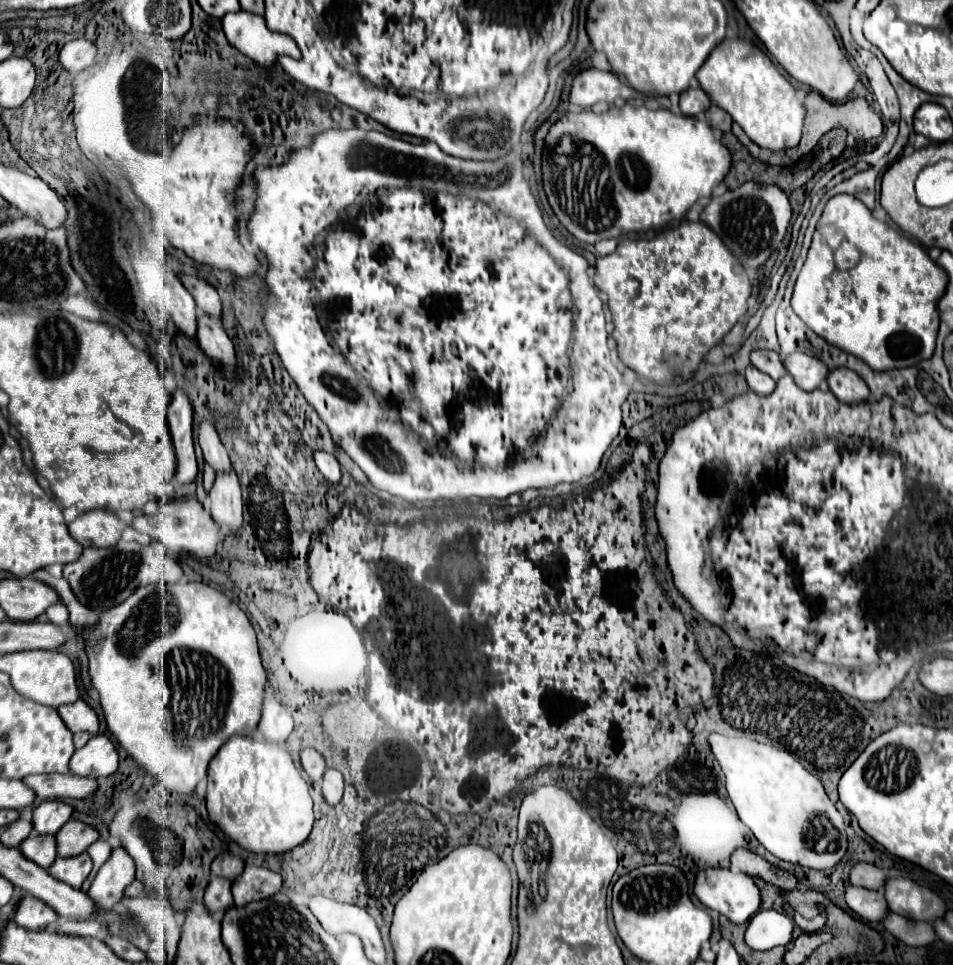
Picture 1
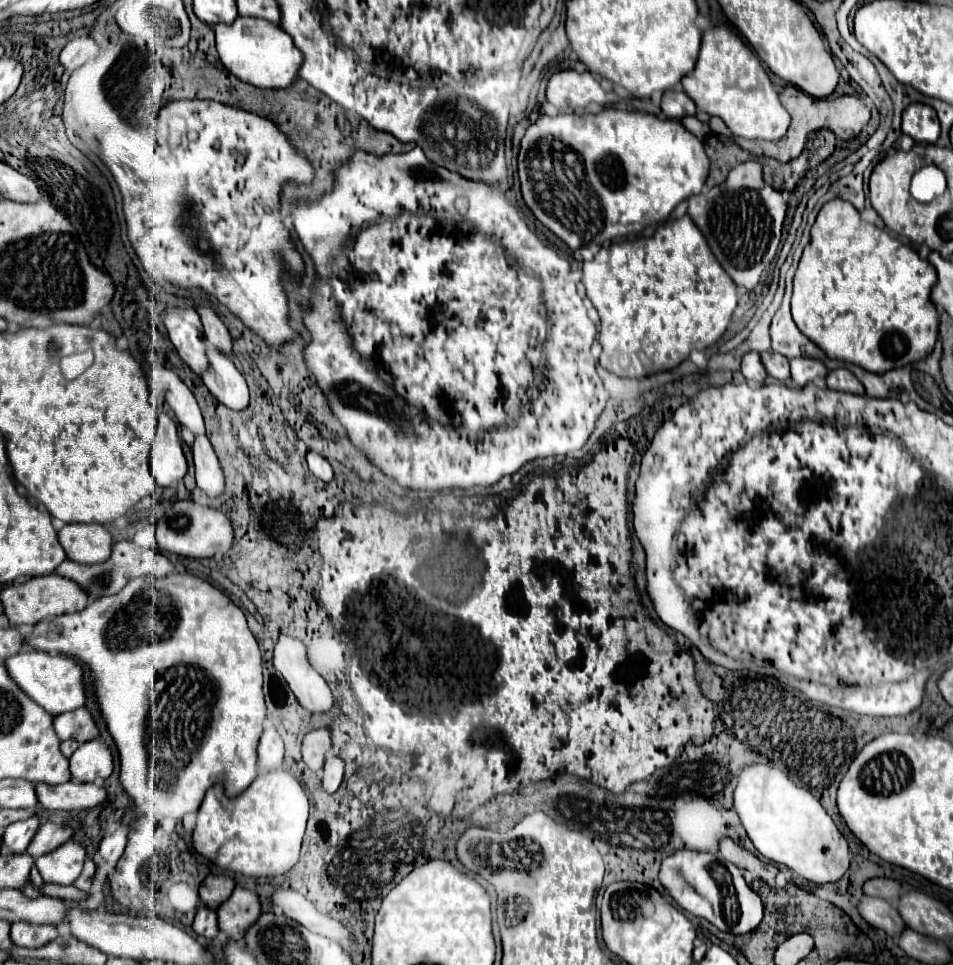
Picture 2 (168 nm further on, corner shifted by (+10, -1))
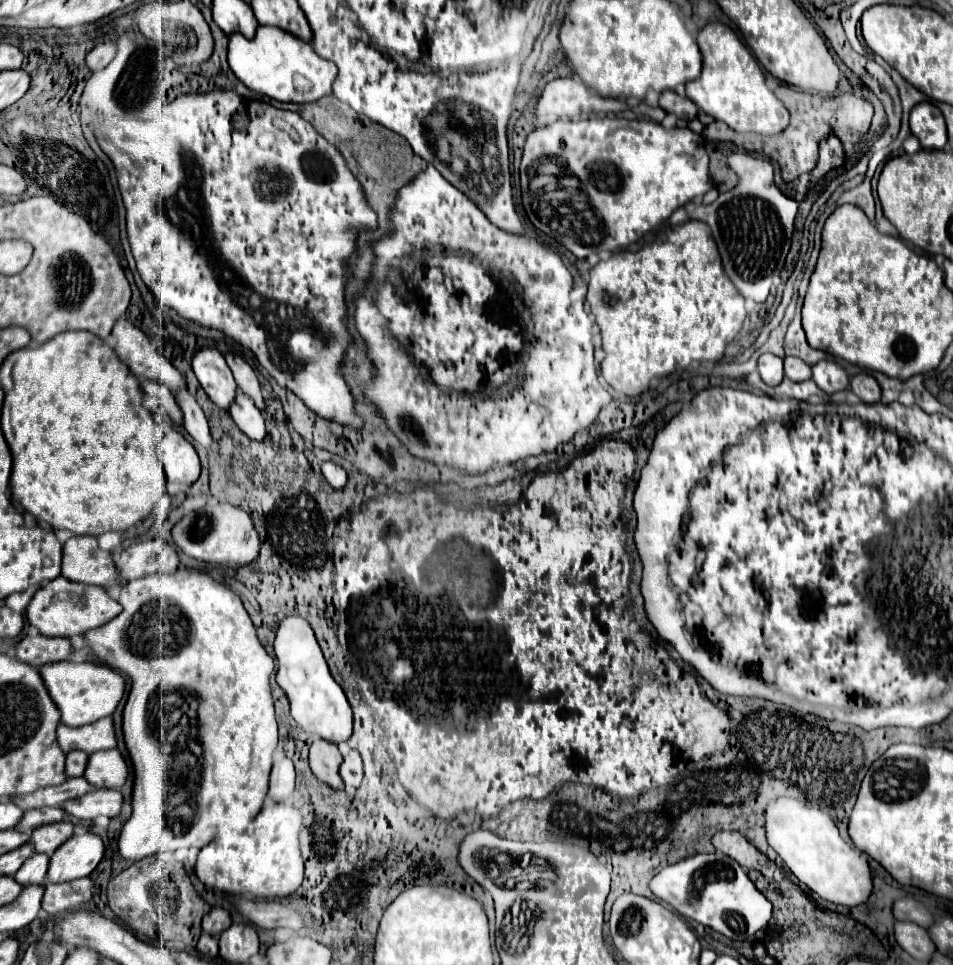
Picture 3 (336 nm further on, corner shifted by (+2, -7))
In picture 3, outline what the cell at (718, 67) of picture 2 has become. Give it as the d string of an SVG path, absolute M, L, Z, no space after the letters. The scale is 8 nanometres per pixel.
M712 22L700 30L696 40L702 50L702 72L698 80L686 84L686 96L700 110L710 114L714 120L726 122L740 134L754 132L762 136L774 136L788 128L790 114L786 106L766 86L766 78L758 60L730 26Z

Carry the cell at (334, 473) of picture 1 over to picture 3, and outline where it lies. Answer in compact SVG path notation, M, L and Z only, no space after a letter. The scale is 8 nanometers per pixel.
M324 462L322 464L322 474L324 474L324 478L328 480L330 486L344 488L344 484L346 484L346 470L342 466L338 466L334 462Z

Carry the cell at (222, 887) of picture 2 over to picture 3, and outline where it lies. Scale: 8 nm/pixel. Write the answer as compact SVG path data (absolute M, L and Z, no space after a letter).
M214 906L202 920L202 930L210 932L212 936L218 936L220 932L224 932L228 926L232 924L230 912L222 906Z

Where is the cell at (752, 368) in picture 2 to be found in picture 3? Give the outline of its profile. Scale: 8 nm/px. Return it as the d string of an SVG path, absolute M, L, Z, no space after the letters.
M762 354L758 358L758 372L762 376L762 380L768 386L778 386L782 376L784 376L784 364L782 358L774 356L774 354Z

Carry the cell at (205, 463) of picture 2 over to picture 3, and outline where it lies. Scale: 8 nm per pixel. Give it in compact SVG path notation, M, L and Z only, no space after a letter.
M180 392L176 396L176 402L180 404L182 408L182 414L184 414L184 428L186 432L202 446L210 448L212 444L212 436L210 436L210 428L208 428L208 420L202 412L202 408L198 406L198 402L194 400L192 394L188 392Z

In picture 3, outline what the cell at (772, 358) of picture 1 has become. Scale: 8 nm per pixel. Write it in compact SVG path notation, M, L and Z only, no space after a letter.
M784 358L784 376L794 380L794 382L802 382L810 378L810 366L798 358Z

